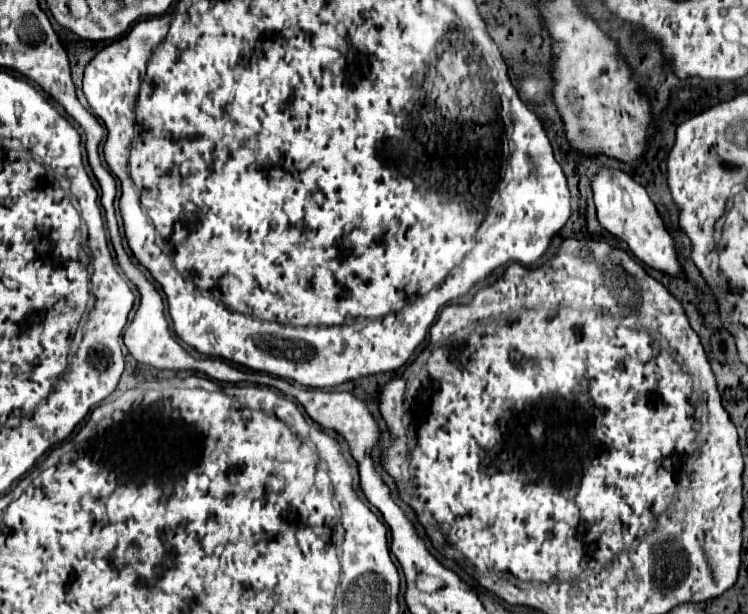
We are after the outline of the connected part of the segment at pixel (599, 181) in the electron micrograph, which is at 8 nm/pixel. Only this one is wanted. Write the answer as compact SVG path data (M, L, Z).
M599 167L599 171L593 177L591 187L593 187L593 197L595 197L595 207L597 207L597 219L613 237L625 241L629 251L645 265L659 269L663 273L669 273L669 275L683 275L677 263L671 235L667 233L647 191L637 181L633 181L629 173L621 169Z

